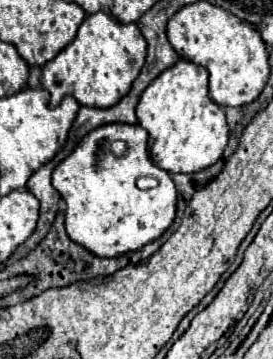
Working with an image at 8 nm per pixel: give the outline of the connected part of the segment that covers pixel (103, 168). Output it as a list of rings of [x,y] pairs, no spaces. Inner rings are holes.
[[[104,124],[90,130],[78,146],[54,168],[52,186],[60,192],[66,202],[66,218],[64,226],[68,238],[88,250],[98,258],[118,258],[130,252],[144,248],[146,244],[158,240],[174,222],[176,216],[176,188],[166,170],[152,164],[148,156],[148,132],[138,124]],[[122,140],[128,144],[128,152],[124,156],[116,156],[110,150],[110,144]],[[140,176],[152,176],[160,184],[156,190],[138,190],[136,180]]]

